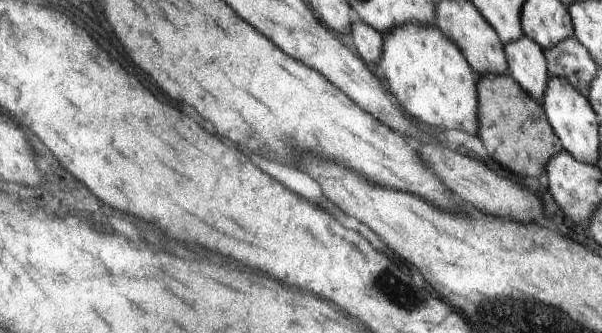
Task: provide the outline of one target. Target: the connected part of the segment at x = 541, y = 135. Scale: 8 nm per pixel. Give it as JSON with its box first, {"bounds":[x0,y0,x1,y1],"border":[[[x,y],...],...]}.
{"bounds":[478,74,562,184],"border":[[[484,74],[478,88],[480,107],[478,110],[479,131],[487,154],[508,165],[510,171],[519,173],[531,184],[535,184],[549,161],[562,153],[561,138],[550,125],[545,108],[534,97],[526,93],[510,74]]]}

